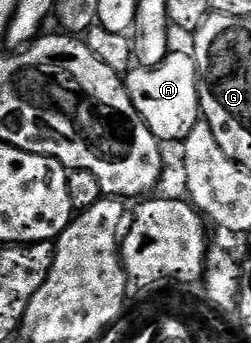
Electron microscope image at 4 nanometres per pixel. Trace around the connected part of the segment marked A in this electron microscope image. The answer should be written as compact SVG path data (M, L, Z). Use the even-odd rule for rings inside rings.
M171 52L157 66L134 68L124 75L125 87L147 128L157 137L158 142L184 143L185 137L197 127L201 118L197 65L192 53Z

